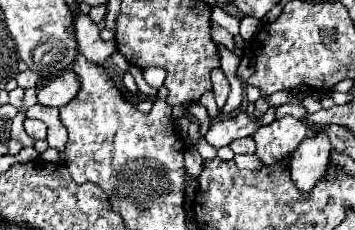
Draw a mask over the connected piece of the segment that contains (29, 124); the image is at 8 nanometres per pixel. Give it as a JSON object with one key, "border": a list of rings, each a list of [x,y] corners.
{"border":[[[25,118],[25,132],[29,136],[33,136],[33,140],[43,140],[47,134],[47,128],[41,120],[33,120],[33,118]]]}

